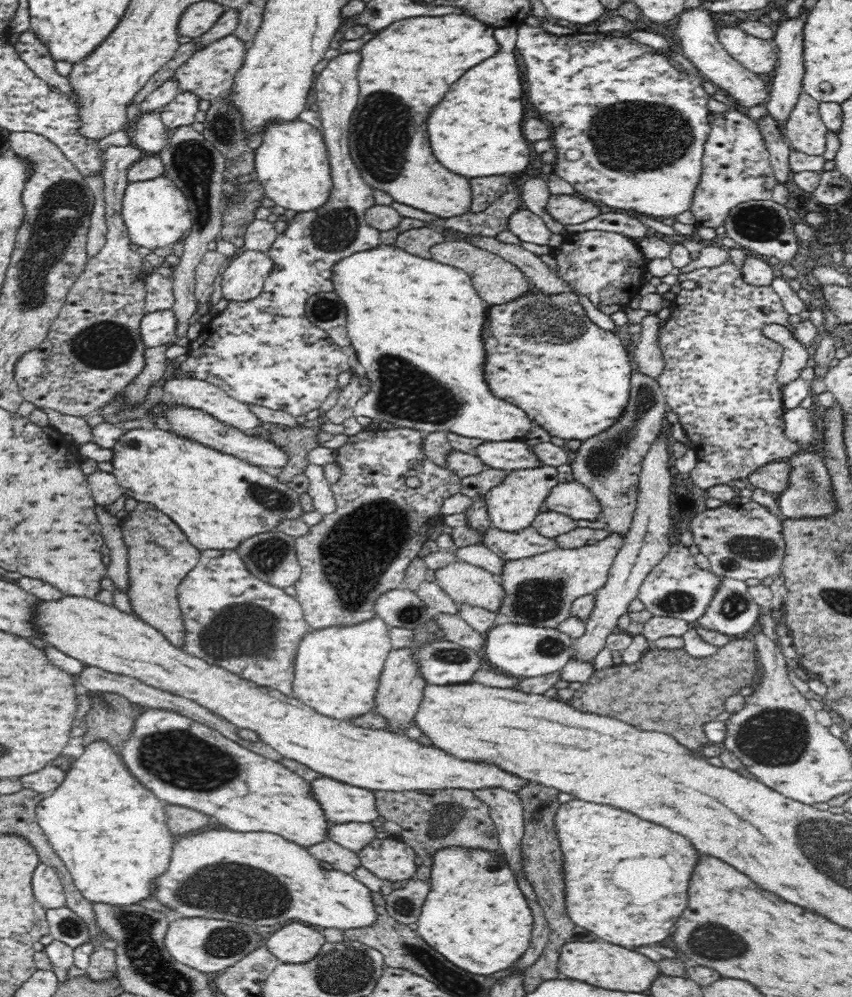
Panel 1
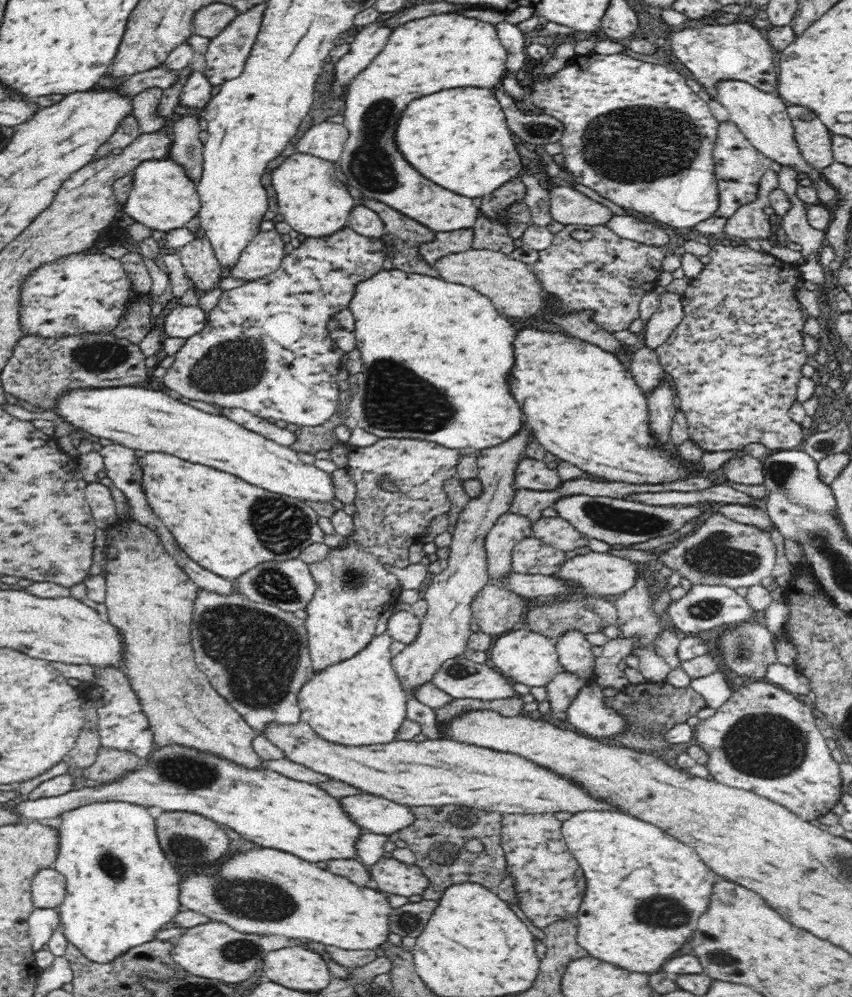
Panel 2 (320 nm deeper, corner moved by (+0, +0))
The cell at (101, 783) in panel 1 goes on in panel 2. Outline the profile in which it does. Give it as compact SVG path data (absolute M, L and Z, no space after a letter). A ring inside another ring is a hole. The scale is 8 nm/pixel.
M102 801L82 805L60 817L59 851L52 867L63 874L67 882L66 896L58 907L58 915L60 931L69 943L88 960L108 964L131 948L153 941L159 930L172 926L174 917L181 911L181 878L160 847L155 820L145 806Z

